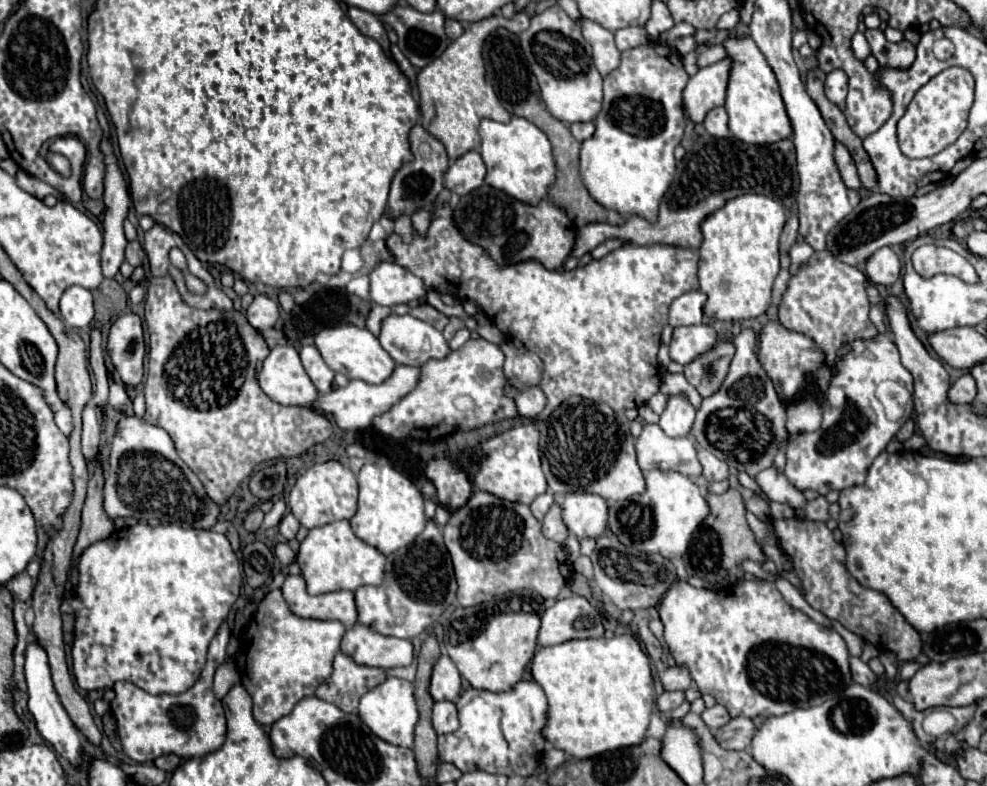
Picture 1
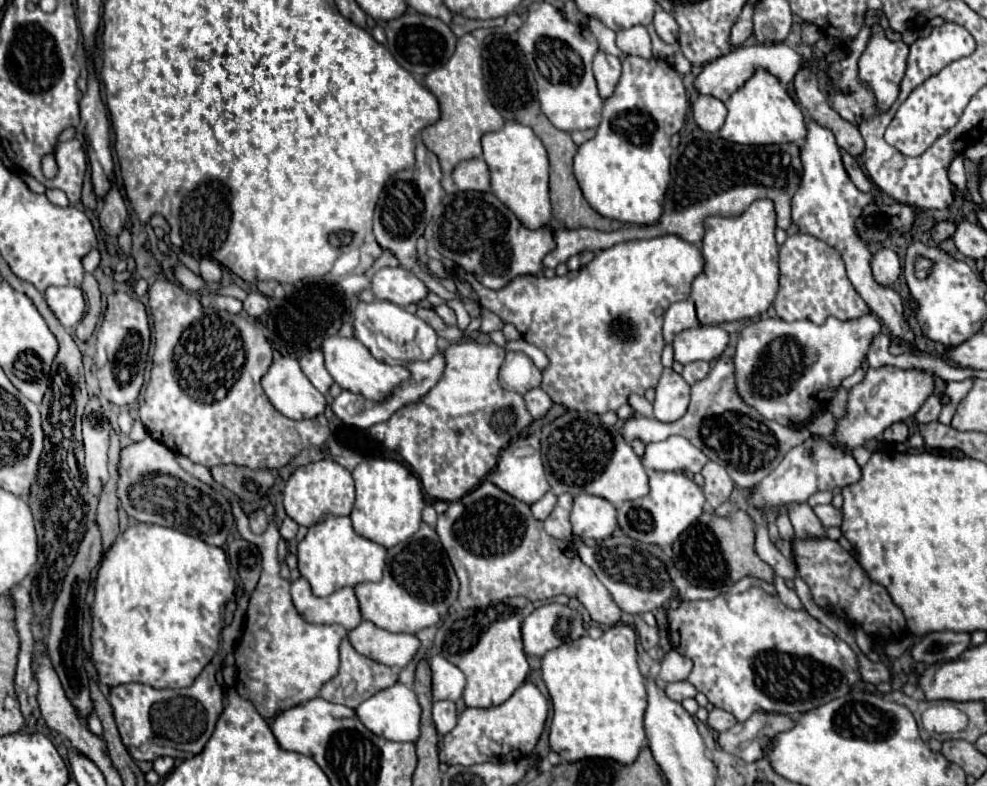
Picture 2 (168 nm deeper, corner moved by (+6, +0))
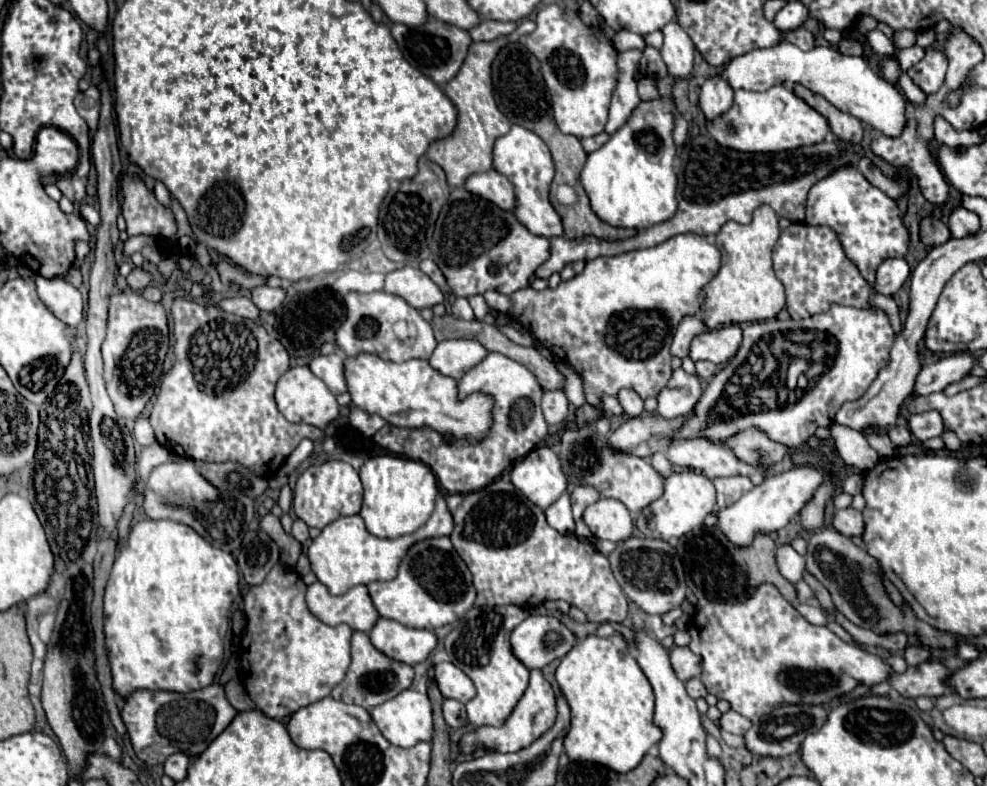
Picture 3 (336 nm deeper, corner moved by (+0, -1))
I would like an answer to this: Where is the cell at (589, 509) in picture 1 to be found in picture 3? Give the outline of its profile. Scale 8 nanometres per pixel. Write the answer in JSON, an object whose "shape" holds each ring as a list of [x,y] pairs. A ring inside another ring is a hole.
{"shape":[[[601,497],[587,507],[583,521],[597,539],[609,539],[613,543],[625,541],[633,533],[633,519],[627,507],[617,499]]]}

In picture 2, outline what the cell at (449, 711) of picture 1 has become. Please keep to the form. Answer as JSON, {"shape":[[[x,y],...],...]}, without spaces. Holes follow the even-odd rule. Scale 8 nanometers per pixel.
{"shape":[[[435,702],[433,704],[433,720],[439,734],[447,734],[457,724],[457,710],[455,702]]]}

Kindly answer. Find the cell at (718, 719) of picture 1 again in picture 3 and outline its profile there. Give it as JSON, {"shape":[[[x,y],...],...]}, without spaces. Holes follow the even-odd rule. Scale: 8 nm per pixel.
{"shape":[[[729,709],[727,713],[721,715],[721,719],[719,719],[719,727],[721,727],[723,731],[735,733],[735,735],[743,735],[743,733],[751,727],[751,721],[745,719],[743,715],[739,715],[737,711]]]}

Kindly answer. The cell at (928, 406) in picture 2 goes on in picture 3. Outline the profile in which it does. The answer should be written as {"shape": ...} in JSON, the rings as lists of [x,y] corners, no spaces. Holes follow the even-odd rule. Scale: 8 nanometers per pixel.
{"shape":[[[939,411],[915,413],[915,415],[909,417],[909,429],[919,441],[931,439],[931,437],[941,437],[941,433],[943,433],[943,417],[939,415]]]}

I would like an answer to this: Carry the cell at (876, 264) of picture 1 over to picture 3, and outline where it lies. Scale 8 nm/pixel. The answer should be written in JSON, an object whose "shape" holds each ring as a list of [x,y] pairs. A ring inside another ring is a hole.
{"shape":[[[903,257],[885,259],[877,269],[875,291],[879,291],[881,295],[893,295],[901,289],[907,277],[909,277],[909,265]]]}

